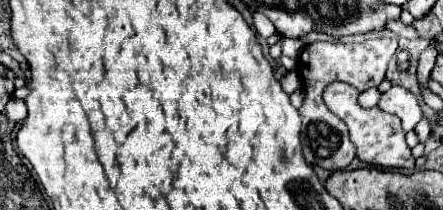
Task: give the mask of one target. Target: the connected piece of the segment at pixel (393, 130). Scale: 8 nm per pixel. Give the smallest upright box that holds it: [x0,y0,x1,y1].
[324,82,414,170]

